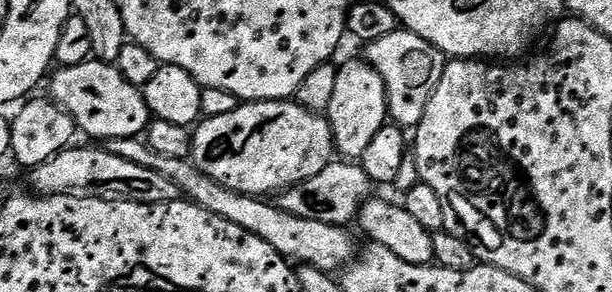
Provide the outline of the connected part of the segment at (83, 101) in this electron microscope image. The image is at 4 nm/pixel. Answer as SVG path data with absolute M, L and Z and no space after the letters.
M91 58L78 65L57 66L51 72L50 83L51 79L51 101L70 115L77 128L92 138L89 140L135 139L147 132L150 112L144 92L130 85L130 81L126 81L126 77L122 77L120 70L113 64L99 63L97 59Z

